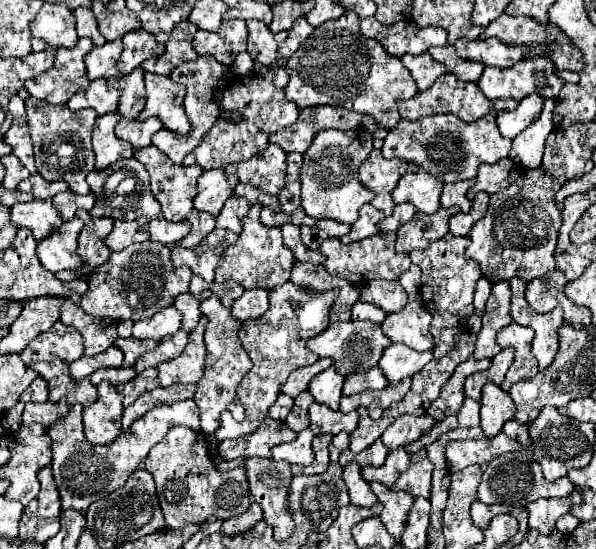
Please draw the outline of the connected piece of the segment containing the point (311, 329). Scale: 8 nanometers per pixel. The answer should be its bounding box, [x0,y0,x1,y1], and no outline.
[215,280,337,442]

